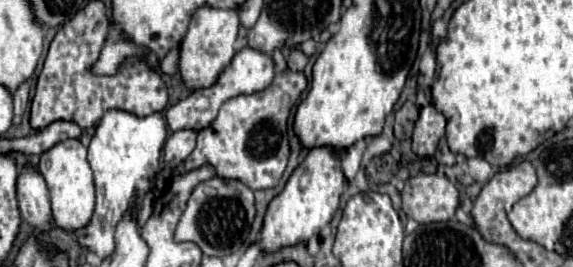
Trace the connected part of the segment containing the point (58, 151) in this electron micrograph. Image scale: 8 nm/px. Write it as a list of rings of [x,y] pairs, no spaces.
[[[78,139],[56,143],[52,149],[40,155],[38,169],[44,175],[50,189],[54,223],[60,229],[74,229],[74,231],[86,227],[94,213],[94,179],[92,169],[86,161],[86,147]]]

